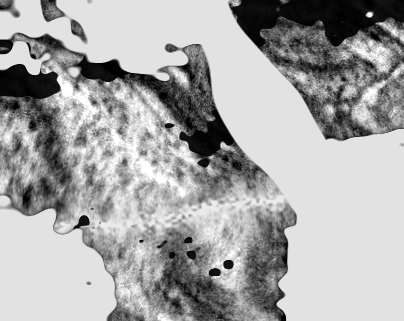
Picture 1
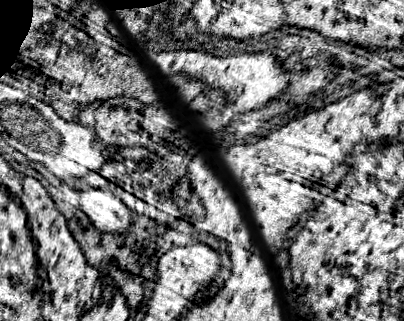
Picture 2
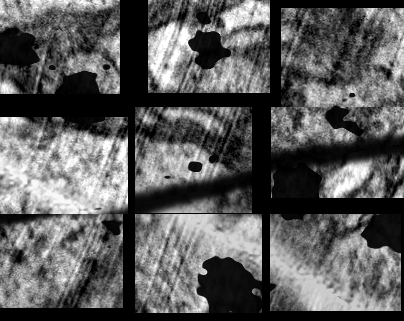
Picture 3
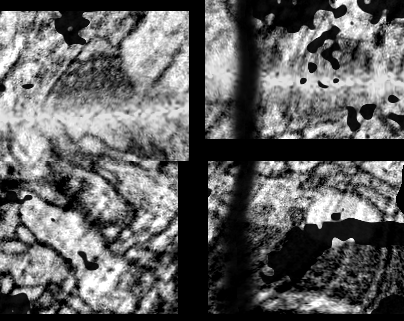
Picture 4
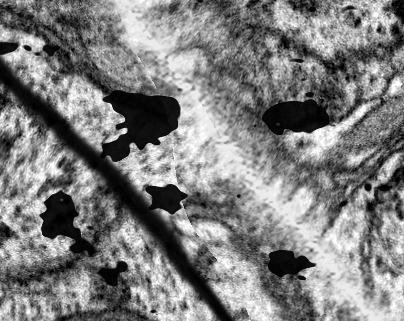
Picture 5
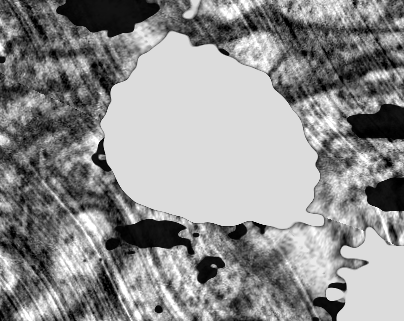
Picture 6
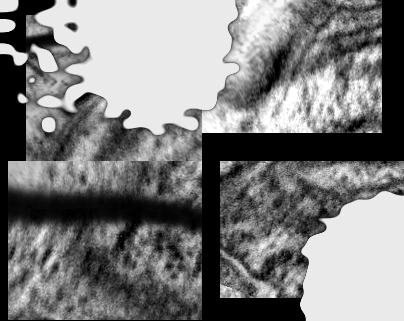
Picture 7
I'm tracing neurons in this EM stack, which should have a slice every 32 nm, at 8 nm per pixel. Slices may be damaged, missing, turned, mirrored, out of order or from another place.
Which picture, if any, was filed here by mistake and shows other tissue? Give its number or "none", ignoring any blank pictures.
4

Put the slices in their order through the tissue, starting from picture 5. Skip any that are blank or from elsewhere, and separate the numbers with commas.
5, 3, 6, 1, 7, 2

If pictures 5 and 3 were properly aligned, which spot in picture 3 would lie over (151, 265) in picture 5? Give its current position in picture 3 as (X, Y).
(168, 283)

